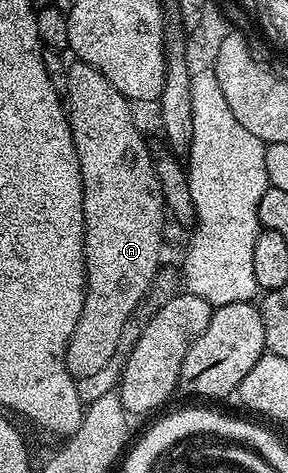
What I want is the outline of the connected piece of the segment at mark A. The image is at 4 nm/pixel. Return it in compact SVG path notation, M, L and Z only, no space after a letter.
M73 61L68 64L69 72L67 73L67 89L64 94L67 96L67 114L69 116L69 124L71 125L71 133L75 141L75 149L77 155L81 159L81 180L83 181L83 213L85 214L85 300L83 301L83 313L79 317L79 325L75 325L75 333L71 333L69 344L67 345L67 353L65 354L65 364L67 369L72 373L73 378L79 380L83 377L91 376L96 373L111 357L115 356L116 345L119 337L122 335L123 327L127 325L130 318L142 305L142 300L149 294L150 287L153 286L159 268L162 266L161 261L161 245L165 239L165 231L167 228L167 212L165 202L163 201L163 193L159 189L159 177L153 168L155 158L154 152L149 152L149 147L145 144L145 139L141 136L141 131L137 128L137 123L133 120L134 108L131 106L130 100L123 97L123 93L119 93L119 89L115 89L115 85L111 85L111 81L107 81L107 77L103 77L103 73L99 73L99 69L95 69L91 65L80 61Z

